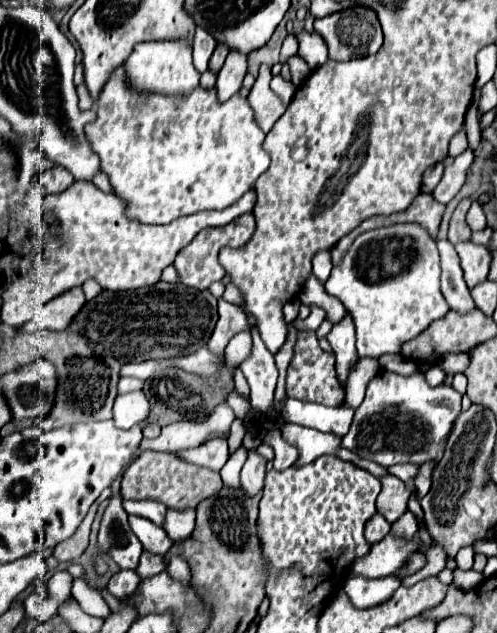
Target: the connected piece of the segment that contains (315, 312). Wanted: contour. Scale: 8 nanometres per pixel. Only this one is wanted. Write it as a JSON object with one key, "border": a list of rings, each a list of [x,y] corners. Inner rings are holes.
{"border":[[[312,306],[312,312],[310,312],[310,316],[306,318],[306,320],[296,320],[296,326],[298,326],[298,330],[318,330],[318,326],[322,324],[322,320],[324,320],[324,310],[322,308],[316,308],[316,306]]]}

